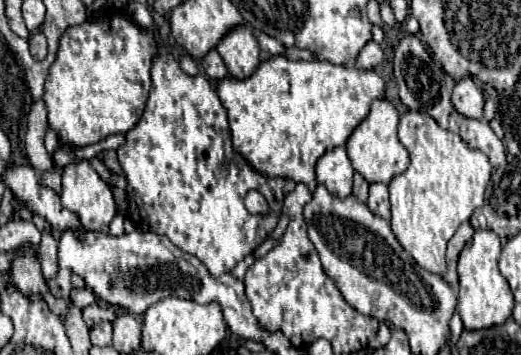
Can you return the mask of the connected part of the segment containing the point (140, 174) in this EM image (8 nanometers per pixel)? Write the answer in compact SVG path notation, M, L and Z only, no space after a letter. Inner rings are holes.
M170 54L158 56L152 64L152 88L146 110L138 124L126 134L126 144L118 148L118 160L128 182L126 202L130 206L128 216L134 226L144 232L158 232L168 236L170 242L178 248L198 256L214 278L222 276L224 272L232 272L232 268L248 254L252 254L252 250L258 248L278 224L284 200L284 180L258 174L238 152L232 150L228 116L218 94L206 76L184 74ZM248 190L258 190L264 194L270 208L266 216L246 212L244 196Z

